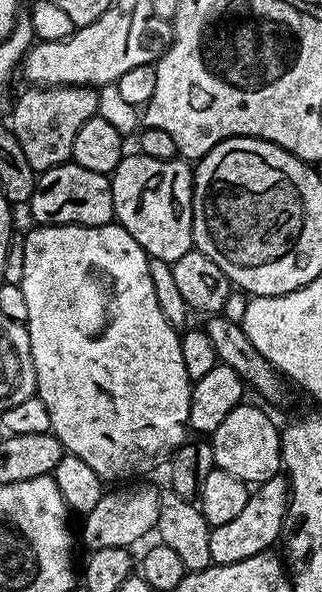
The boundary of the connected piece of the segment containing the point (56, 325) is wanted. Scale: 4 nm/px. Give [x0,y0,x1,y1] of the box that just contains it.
[22,223,192,483]

